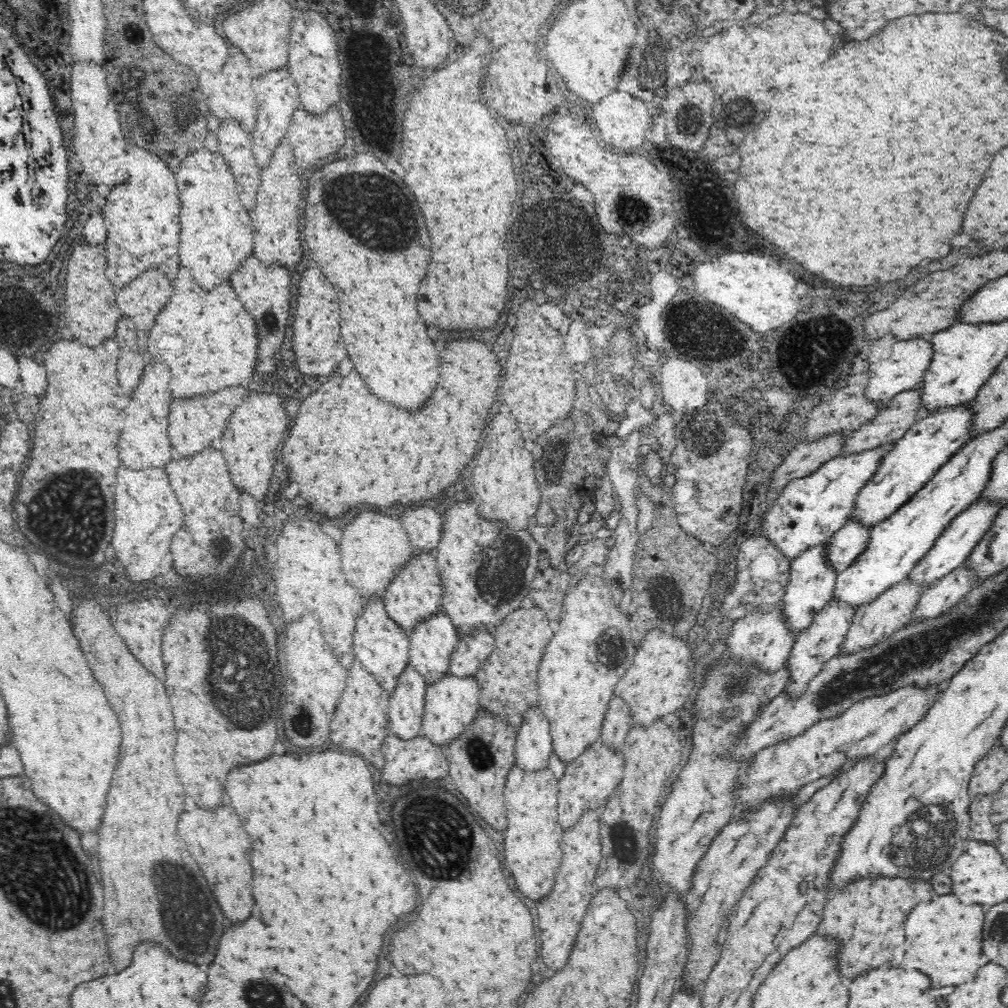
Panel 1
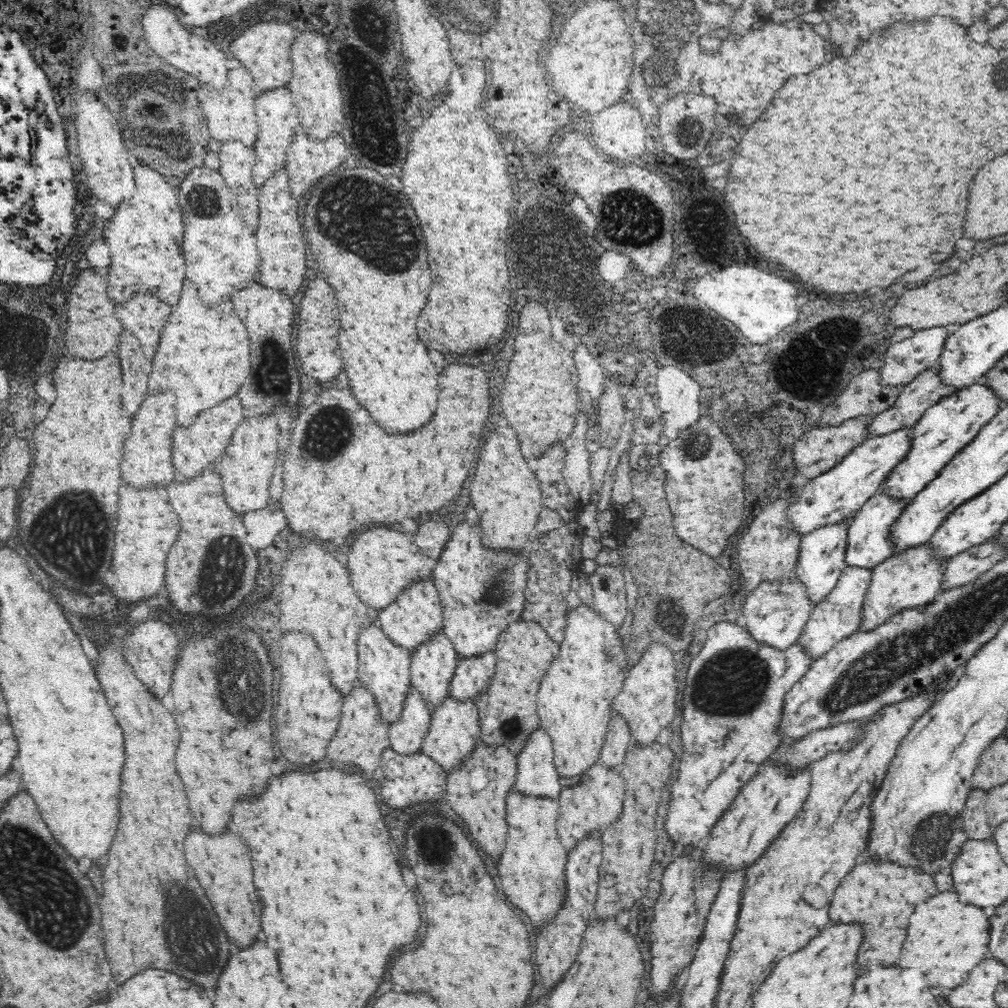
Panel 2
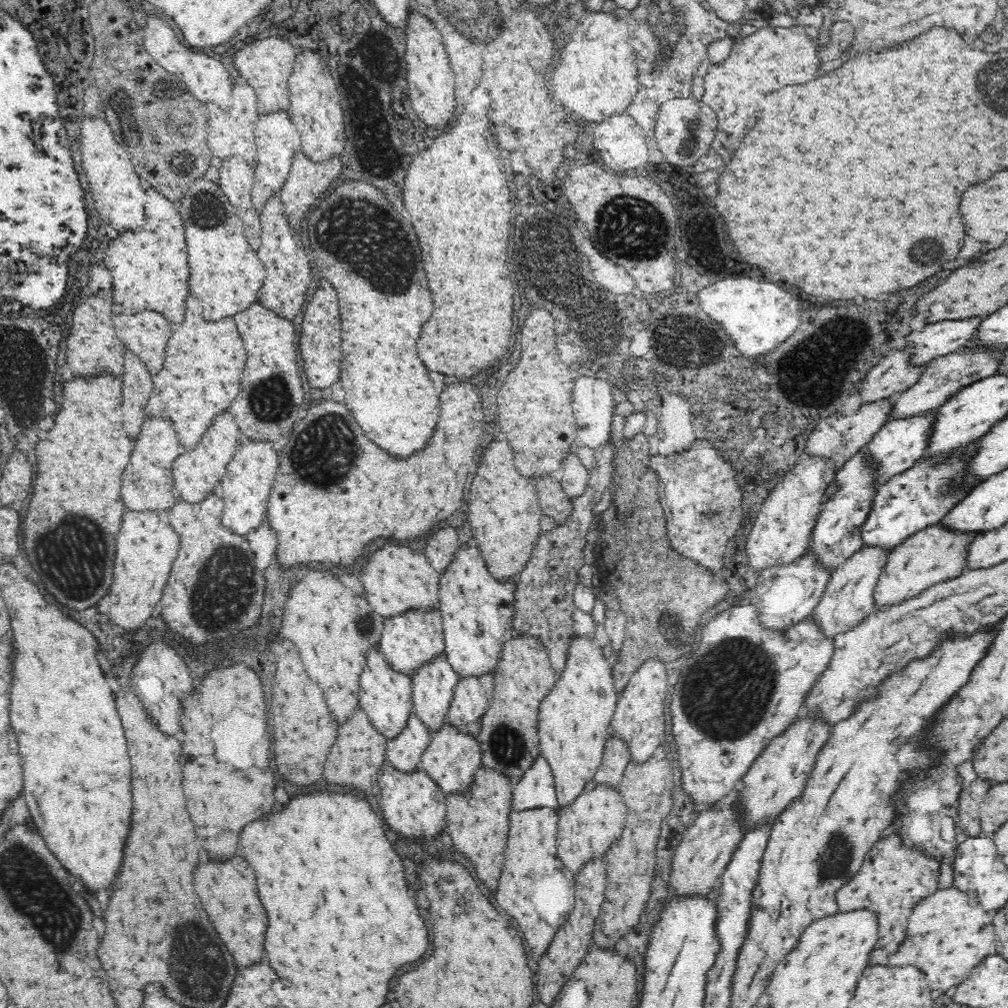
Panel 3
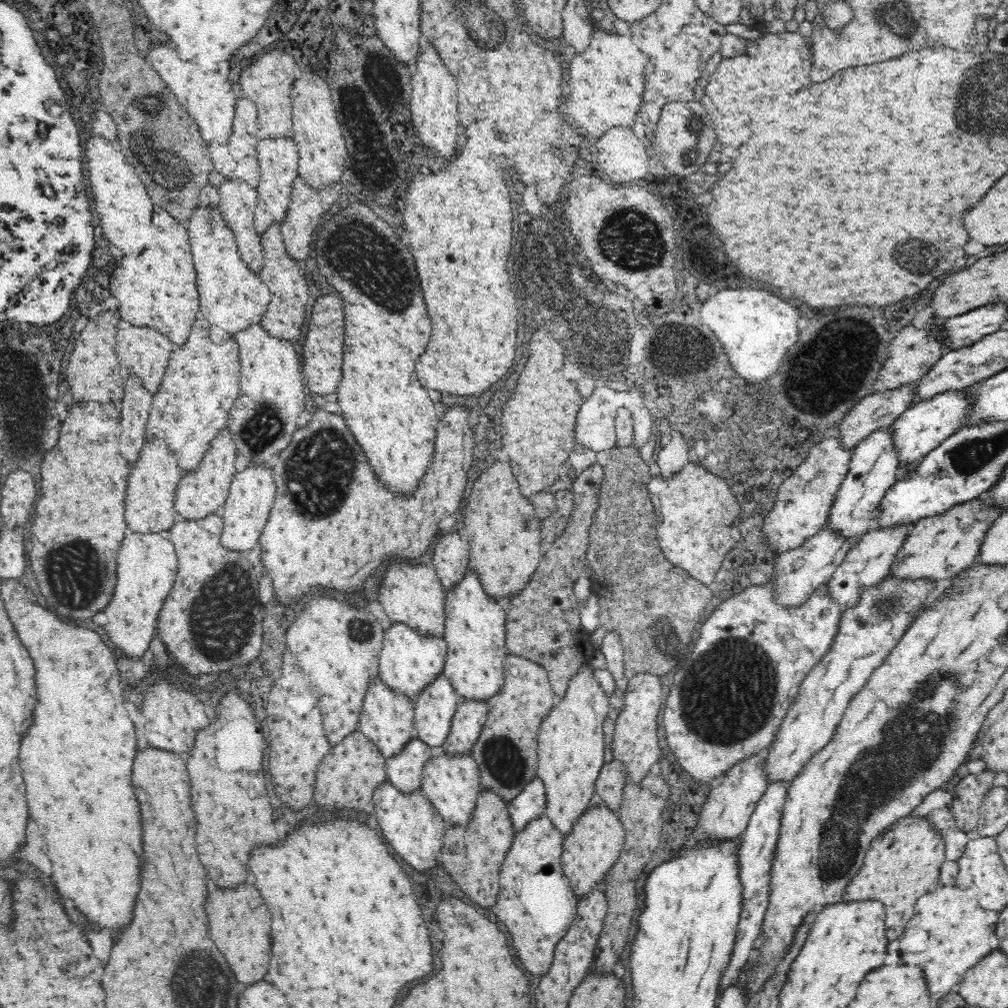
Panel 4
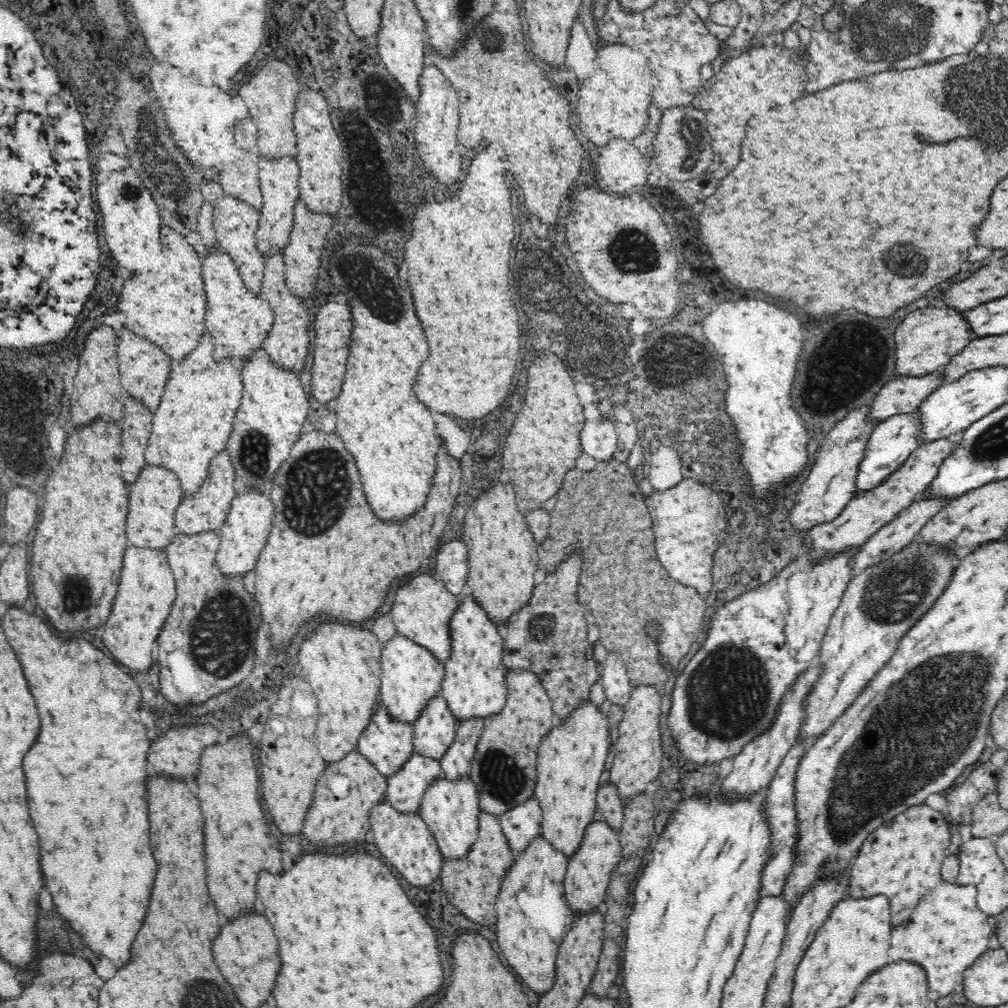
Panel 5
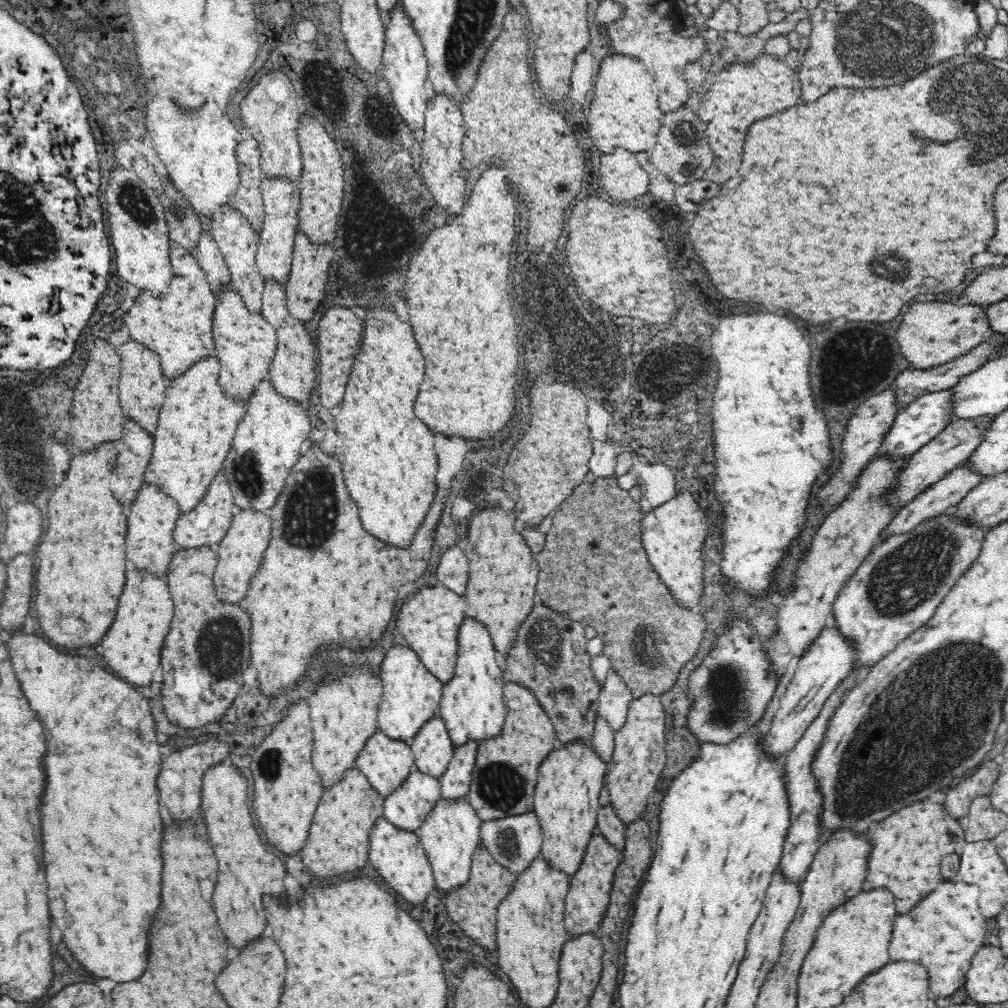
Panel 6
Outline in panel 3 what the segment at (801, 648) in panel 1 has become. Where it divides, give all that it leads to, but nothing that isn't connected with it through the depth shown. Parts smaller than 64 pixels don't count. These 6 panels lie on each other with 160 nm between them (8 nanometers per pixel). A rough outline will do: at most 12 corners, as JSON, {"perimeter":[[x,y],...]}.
{"perimeter":[[862,548],[831,572],[810,614],[826,638],[876,611],[888,555]]}

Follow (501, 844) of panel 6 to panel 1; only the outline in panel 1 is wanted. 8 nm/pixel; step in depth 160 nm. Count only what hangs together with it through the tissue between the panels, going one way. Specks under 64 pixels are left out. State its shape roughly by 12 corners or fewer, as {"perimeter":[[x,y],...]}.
{"perimeter":[[530,706],[517,727],[518,765],[534,770],[550,756],[550,722]]}

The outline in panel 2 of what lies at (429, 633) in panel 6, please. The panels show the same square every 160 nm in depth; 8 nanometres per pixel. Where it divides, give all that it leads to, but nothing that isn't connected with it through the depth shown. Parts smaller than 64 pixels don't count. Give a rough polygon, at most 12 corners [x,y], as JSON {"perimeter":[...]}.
{"perimeter":[[388,525],[354,536],[348,572],[362,602],[384,608],[436,560]]}

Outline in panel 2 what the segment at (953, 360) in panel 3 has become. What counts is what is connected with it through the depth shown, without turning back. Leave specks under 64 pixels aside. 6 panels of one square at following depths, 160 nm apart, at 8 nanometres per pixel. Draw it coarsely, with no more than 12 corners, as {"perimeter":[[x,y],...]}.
{"perimeter":[[937,366],[901,387],[889,410],[869,419],[867,439],[911,430],[956,388]]}

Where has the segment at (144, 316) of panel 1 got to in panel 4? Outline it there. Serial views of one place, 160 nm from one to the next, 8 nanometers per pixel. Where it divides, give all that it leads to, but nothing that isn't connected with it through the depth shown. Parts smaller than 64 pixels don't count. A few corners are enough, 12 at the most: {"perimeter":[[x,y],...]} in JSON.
{"perimeter":[[120,318],[120,362],[156,392],[172,340]]}

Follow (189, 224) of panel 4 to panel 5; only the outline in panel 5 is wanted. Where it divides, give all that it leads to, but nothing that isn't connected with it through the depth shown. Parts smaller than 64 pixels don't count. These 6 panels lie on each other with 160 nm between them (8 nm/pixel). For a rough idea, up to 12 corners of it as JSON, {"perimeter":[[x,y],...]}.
{"perimeter":[[222,245],[199,255],[214,358],[263,348],[274,320]]}

